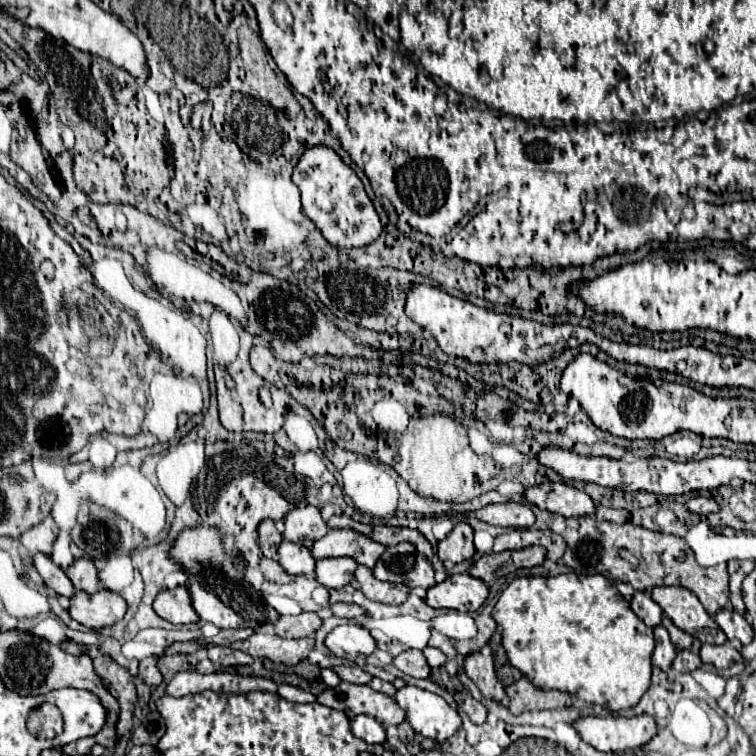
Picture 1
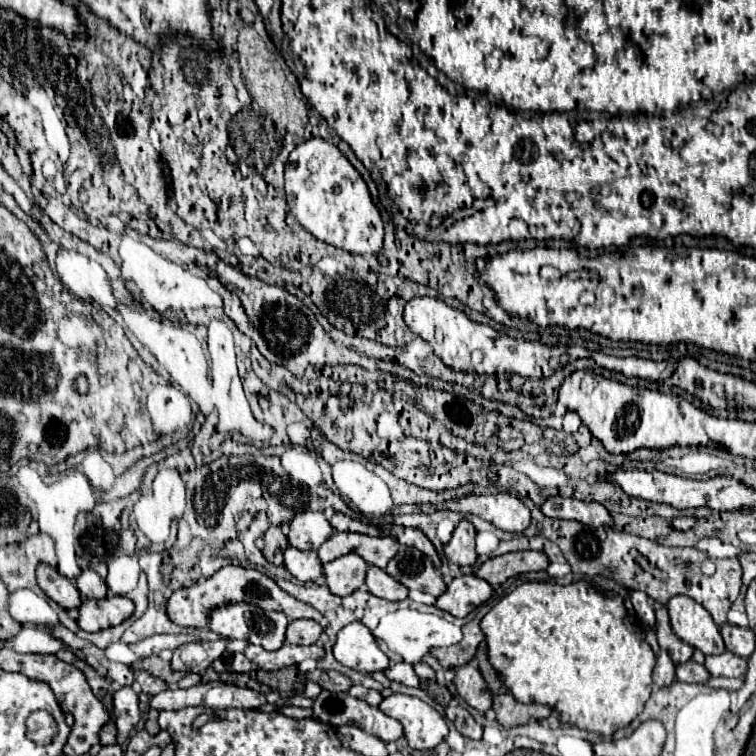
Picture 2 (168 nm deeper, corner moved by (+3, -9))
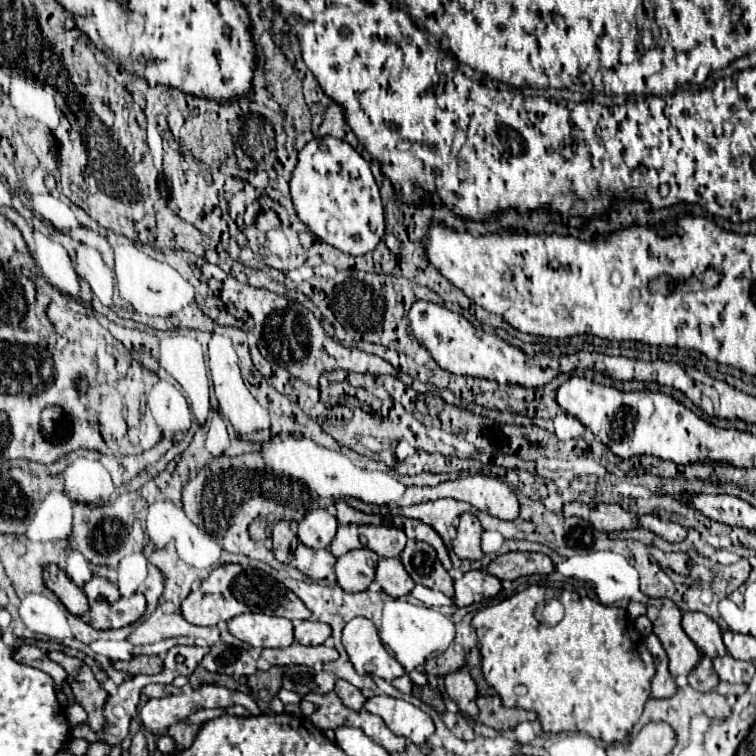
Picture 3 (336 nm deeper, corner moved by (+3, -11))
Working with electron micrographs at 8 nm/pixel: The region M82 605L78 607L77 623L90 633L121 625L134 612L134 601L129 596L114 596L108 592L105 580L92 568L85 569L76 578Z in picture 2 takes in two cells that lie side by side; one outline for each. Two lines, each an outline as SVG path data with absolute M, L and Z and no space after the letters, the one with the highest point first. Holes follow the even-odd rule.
M92 568L85 569L77 576L76 586L83 599L100 600L105 599L109 594L105 580L99 577Z
M109 593L105 599L84 598L78 610L79 627L93 633L124 623L133 615L134 601L129 596L114 596Z

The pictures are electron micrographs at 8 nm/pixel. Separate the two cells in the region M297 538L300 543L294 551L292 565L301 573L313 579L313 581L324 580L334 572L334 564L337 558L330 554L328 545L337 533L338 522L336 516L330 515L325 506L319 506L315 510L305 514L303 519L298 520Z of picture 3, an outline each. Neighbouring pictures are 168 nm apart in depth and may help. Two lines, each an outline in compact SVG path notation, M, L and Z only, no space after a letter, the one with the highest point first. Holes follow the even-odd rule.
M325 506L306 513L298 522L297 538L301 544L314 550L328 548L338 529L336 516L330 515Z
M301 543L297 545L293 557L292 565L313 581L326 579L334 572L337 561L337 558L330 554L329 548L314 550Z

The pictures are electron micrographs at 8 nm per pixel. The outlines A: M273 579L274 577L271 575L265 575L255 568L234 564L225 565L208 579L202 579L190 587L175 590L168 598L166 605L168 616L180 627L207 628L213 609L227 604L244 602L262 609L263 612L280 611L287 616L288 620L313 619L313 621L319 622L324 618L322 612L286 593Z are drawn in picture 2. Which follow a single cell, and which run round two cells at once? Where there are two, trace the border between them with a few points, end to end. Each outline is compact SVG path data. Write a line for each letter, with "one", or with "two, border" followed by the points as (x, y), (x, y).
A: one

